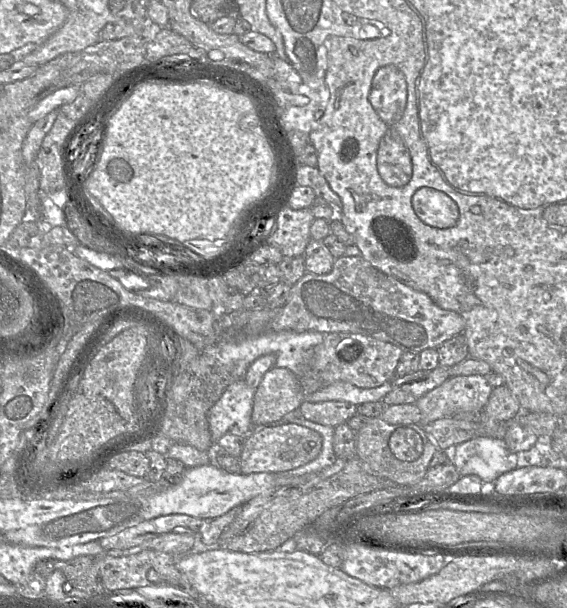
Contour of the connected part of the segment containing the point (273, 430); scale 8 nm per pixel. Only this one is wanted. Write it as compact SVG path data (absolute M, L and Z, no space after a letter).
M283 422L275 426L254 428L246 437L239 457L242 474L257 472L281 473L303 466L314 460L322 449L321 435L305 426Z

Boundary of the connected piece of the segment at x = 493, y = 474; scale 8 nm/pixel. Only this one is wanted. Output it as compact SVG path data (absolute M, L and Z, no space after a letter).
M479 436L452 448L450 460L461 477L476 475L483 482L494 482L500 475L516 469L517 453L508 449L504 439Z

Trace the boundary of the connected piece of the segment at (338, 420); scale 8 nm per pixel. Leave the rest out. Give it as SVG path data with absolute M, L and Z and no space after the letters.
M303 401L298 411L309 421L336 427L357 414L357 406L346 401Z

